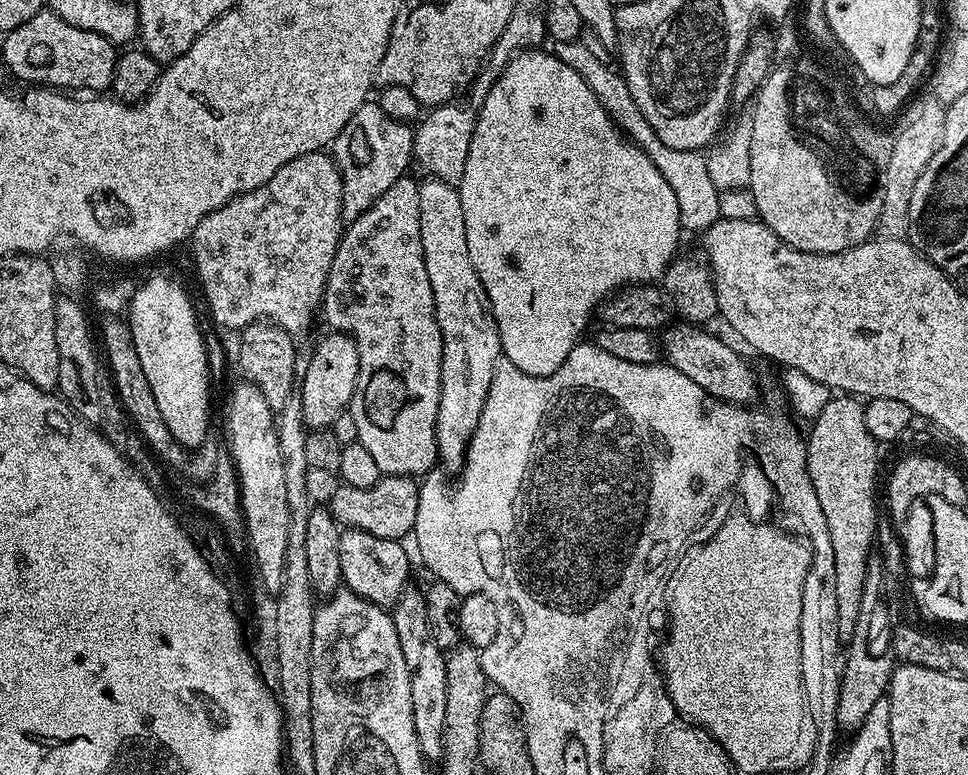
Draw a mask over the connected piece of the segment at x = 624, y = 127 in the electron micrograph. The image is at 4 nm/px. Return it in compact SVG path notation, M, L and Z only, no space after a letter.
M571 40L570 42L554 42L552 51L557 58L565 62L572 70L580 74L590 90L594 91L595 97L599 99L601 106L620 129L634 144L646 153L647 157L657 166L666 182L669 183L674 196L678 201L679 222L683 231L703 233L710 225L721 219L720 191L712 182L707 170L707 159L699 151L676 150L674 147L666 146L662 138L658 137L654 128L638 109L634 102L633 94L623 75L614 72L606 63L583 41Z

